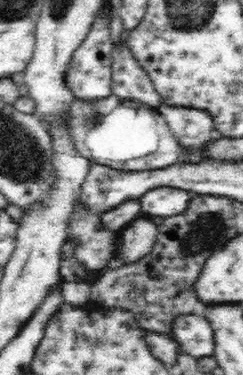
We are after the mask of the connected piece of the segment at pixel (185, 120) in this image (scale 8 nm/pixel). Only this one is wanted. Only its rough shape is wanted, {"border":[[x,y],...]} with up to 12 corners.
{"border":[[166,103],[165,117],[180,151],[212,141],[206,111]]}

